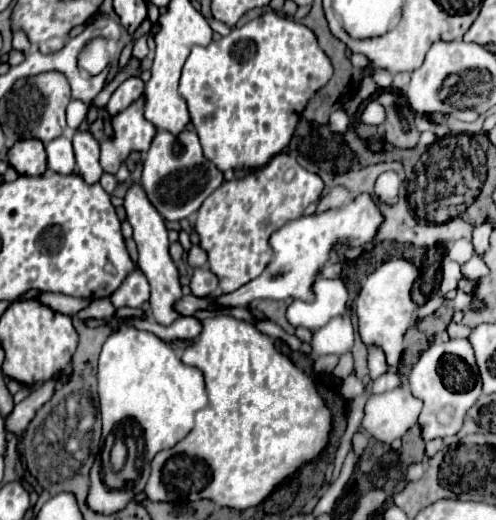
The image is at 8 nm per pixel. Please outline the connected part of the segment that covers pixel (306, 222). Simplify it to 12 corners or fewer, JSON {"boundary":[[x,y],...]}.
{"boundary":[[357,196],[271,236],[261,276],[217,298],[183,296],[183,316],[253,300],[307,298],[333,242],[361,246],[383,216]]}

